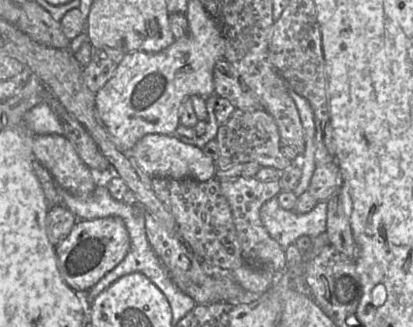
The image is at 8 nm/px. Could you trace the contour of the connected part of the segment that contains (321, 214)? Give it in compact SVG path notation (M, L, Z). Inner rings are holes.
M275 196L261 206L260 217L269 235L285 249L300 236L317 238L325 232L327 206L326 201L321 201L310 212L298 214L282 208Z

